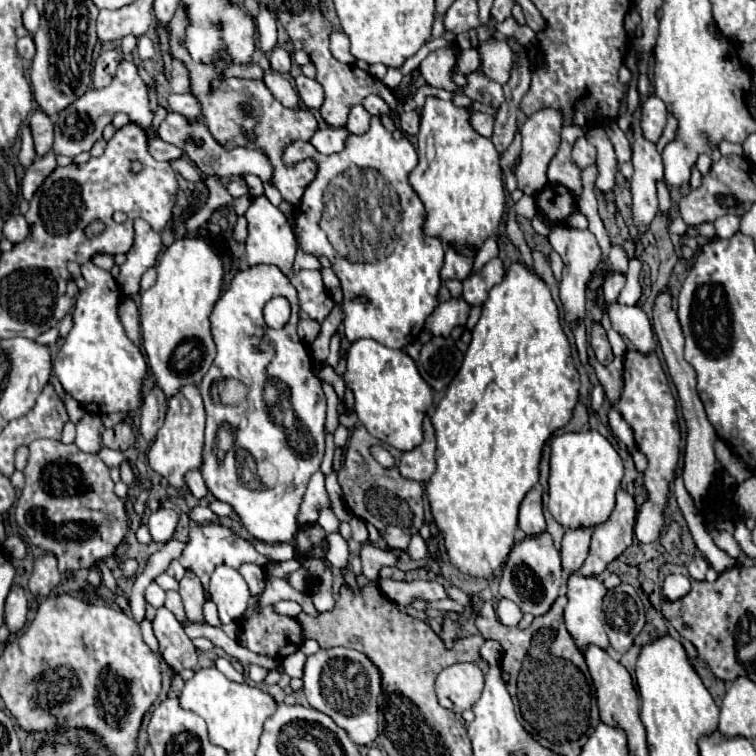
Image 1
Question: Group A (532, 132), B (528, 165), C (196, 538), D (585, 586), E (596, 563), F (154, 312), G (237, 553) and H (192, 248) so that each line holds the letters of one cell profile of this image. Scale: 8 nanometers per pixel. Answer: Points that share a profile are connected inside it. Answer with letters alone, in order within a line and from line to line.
A B
C G
D
E
F H

